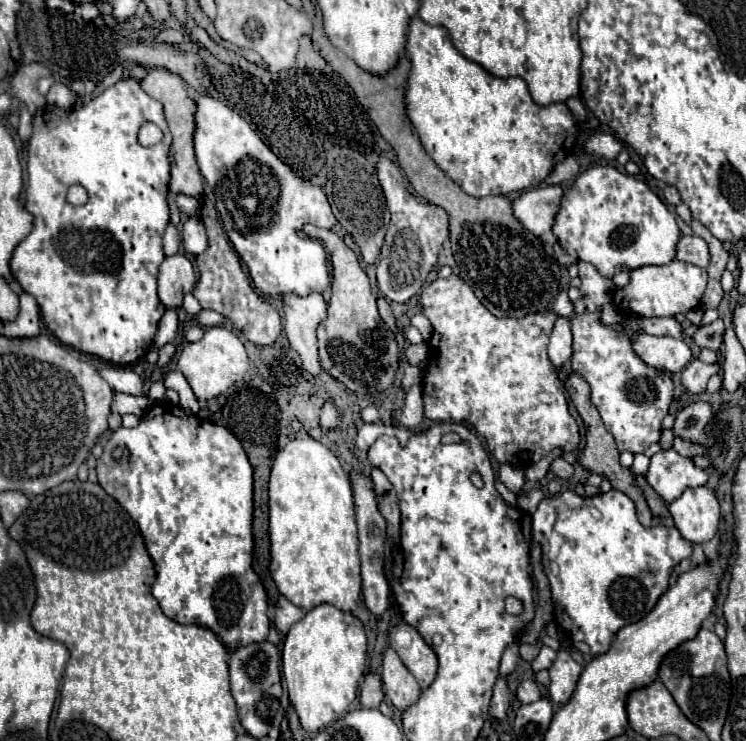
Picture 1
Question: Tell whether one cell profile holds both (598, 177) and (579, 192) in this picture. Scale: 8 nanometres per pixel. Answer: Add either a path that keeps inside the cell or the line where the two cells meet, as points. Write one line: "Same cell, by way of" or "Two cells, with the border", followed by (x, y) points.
Same cell, by way of (582, 184)

